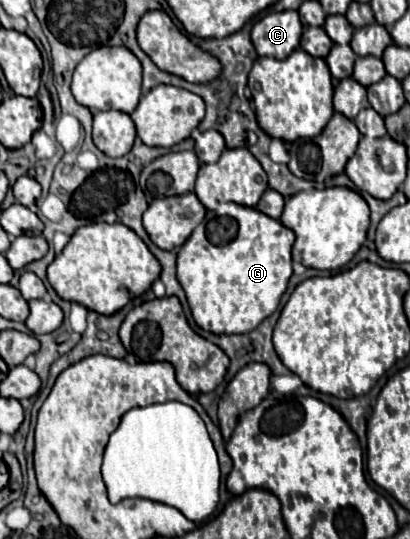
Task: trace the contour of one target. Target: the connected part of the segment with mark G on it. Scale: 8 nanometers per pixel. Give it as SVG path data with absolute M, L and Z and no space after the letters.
M235 202L225 204L225 208L225 212L209 210L205 220L181 246L177 252L177 278L187 294L193 320L203 330L213 334L245 334L257 328L277 310L281 296L287 290L287 282L293 274L291 248L295 242L295 232L257 208L247 208Z

